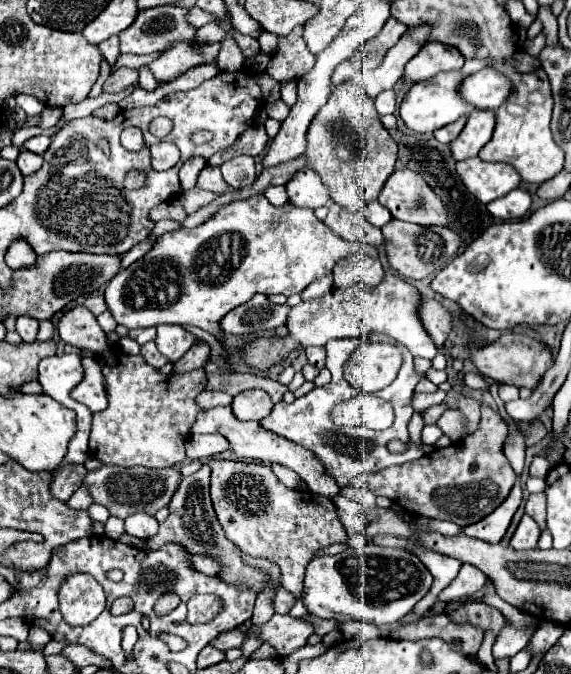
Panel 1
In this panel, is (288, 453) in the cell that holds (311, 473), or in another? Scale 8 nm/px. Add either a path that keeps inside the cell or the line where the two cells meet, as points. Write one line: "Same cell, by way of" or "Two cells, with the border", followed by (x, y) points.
Same cell, by way of (305, 470)

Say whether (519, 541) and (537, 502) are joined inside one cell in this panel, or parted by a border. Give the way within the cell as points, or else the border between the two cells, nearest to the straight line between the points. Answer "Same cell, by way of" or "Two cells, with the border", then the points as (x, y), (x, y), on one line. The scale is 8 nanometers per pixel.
Two cells, with the border (526, 513), (529, 516), (531, 516), (533, 520), (535, 520), (535, 522), (540, 526), (540, 529), (542, 531)

